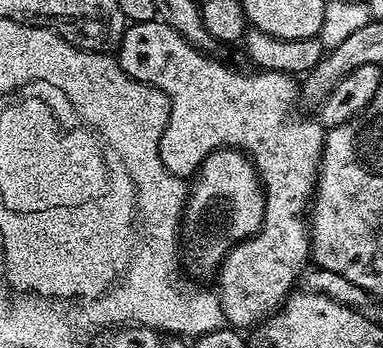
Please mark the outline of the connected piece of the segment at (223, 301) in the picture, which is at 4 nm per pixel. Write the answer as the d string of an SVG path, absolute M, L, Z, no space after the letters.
M162 20L147 21L146 23L132 23L125 28L124 38L118 46L118 60L122 71L126 71L128 77L133 77L135 81L141 81L147 85L153 85L156 89L161 89L168 96L170 103L170 115L166 127L162 131L162 139L160 140L160 158L162 159L162 167L166 167L166 171L170 171L170 175L176 178L183 178L183 173L189 175L195 174L199 170L200 164L208 157L209 153L215 153L217 149L239 149L241 153L248 154L251 163L256 168L256 174L260 177L260 184L264 186L266 194L266 204L264 207L264 219L260 224L260 230L252 237L248 237L244 241L240 241L237 245L233 245L229 249L224 262L220 264L218 270L218 278L220 277L220 309L225 322L231 328L237 331L251 331L256 326L267 321L277 309L283 305L284 301L293 292L296 280L300 277L300 272L307 265L310 265L310 229L306 224L306 210L310 205L310 198L313 196L316 179L320 172L320 156L324 150L324 139L326 136L325 126L321 125L319 120L304 121L302 114L296 110L296 104L301 104L302 89L298 84L297 78L290 73L266 73L263 71L251 71L252 73L239 73L236 69L231 69L228 65L223 65L220 61L215 61L212 55L209 55L203 49L195 49L186 39L182 39L182 35L178 35L178 31L174 31L174 27L170 27Z

